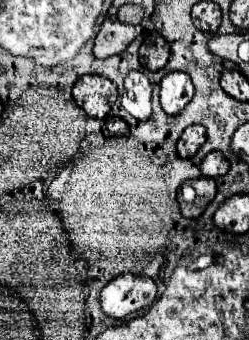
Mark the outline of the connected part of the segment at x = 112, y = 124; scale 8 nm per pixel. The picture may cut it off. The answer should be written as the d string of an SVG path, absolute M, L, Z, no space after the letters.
M112 117L106 118L106 125L108 125L108 129L112 131L112 135L120 136L129 133L129 127L127 123L120 118L116 117L114 117L114 119L112 119Z

